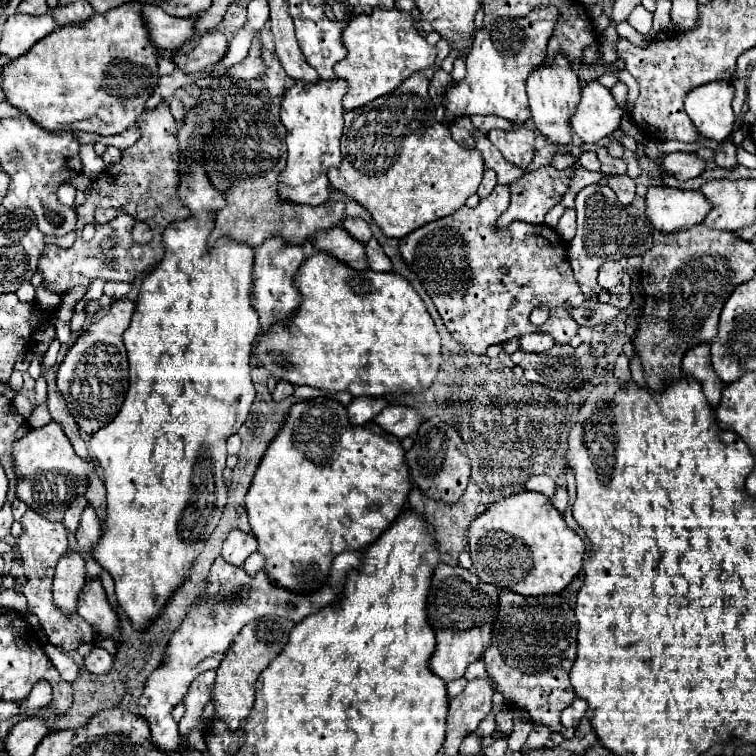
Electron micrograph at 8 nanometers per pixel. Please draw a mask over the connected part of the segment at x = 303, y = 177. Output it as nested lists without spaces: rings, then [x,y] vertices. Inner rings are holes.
[[[319,79],[315,85],[307,85],[305,81],[295,81],[293,87],[287,89],[281,101],[281,123],[287,129],[287,167],[279,175],[279,195],[293,203],[319,205],[329,199],[329,167],[337,167],[341,163],[339,141],[343,135],[343,105],[341,99],[347,93],[347,81],[343,79]]]

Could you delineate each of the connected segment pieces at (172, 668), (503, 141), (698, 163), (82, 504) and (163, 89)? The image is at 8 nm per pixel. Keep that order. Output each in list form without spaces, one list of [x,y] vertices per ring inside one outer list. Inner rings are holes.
[[[343,551],[333,559],[331,573],[327,577],[325,587],[317,589],[315,593],[295,593],[285,587],[275,587],[271,583],[271,579],[267,577],[267,571],[259,571],[257,575],[251,577],[245,573],[243,567],[227,565],[227,561],[223,561],[223,557],[217,557],[211,565],[205,589],[193,601],[185,619],[179,623],[179,627],[171,635],[171,639],[165,647],[165,653],[163,653],[161,667],[157,667],[147,677],[143,693],[139,697],[139,713],[137,715],[141,715],[145,721],[149,721],[153,745],[165,753],[175,751],[179,747],[177,721],[171,717],[171,709],[183,701],[191,681],[199,673],[219,667],[229,645],[233,643],[235,635],[239,633],[239,629],[245,623],[265,617],[265,615],[277,615],[277,617],[285,617],[285,619],[291,619],[297,623],[303,617],[317,613],[321,607],[331,603],[331,599],[341,589],[347,573],[357,565],[361,565],[361,553],[359,551],[355,551],[355,553]]]
[[[523,123],[523,125],[513,125],[509,131],[491,129],[487,137],[503,153],[507,161],[519,165],[521,169],[529,167],[535,151],[535,137],[537,137],[533,127]]]
[[[667,153],[661,161],[663,169],[679,181],[687,181],[705,171],[705,161],[695,153]]]
[[[77,497],[77,499],[71,501],[69,509],[65,511],[63,523],[65,523],[65,527],[67,527],[71,533],[77,531],[77,525],[79,525],[79,521],[81,521],[81,513],[83,513],[85,507],[87,507],[87,499],[85,499],[85,497]]]
[[[176,68],[172,74],[160,76],[157,87],[162,98],[167,99],[172,96],[176,90],[183,88],[187,83],[192,84],[192,78],[187,77],[186,73]]]

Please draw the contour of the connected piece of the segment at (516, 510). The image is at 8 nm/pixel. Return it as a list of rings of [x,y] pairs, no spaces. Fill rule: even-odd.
[[[519,491],[491,503],[485,513],[471,521],[467,539],[473,569],[485,583],[527,597],[555,595],[583,569],[583,539],[567,527],[563,515],[537,491]]]

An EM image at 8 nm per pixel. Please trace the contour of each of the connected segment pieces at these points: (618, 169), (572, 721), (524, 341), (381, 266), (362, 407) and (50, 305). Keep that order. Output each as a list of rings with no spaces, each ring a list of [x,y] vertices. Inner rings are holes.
[[[597,147],[597,157],[599,157],[599,161],[601,161],[601,173],[603,173],[603,175],[613,175],[613,173],[623,175],[625,169],[627,169],[627,165],[625,165],[621,159],[611,157],[605,147]]]
[[[575,697],[575,699],[573,699],[573,705],[567,707],[567,709],[561,713],[561,723],[563,723],[563,727],[577,727],[579,721],[581,721],[581,717],[585,715],[585,711],[587,711],[587,703],[585,703],[585,701],[579,701],[579,699]]]
[[[546,333],[527,334],[519,339],[521,349],[529,351],[529,353],[543,353],[547,349],[551,349],[551,345],[555,344],[554,339]]]
[[[371,237],[371,241],[367,243],[367,247],[365,247],[365,251],[367,251],[367,259],[369,259],[369,267],[373,269],[373,271],[391,271],[391,261],[389,261],[389,257],[383,253],[383,249],[381,249],[381,245],[379,245],[379,241],[375,239],[375,237]]]
[[[357,397],[353,399],[353,403],[347,407],[349,409],[349,419],[351,425],[363,425],[367,421],[371,421],[379,411],[383,411],[383,407],[387,407],[389,401],[387,397]]]
[[[39,287],[39,289],[37,289],[35,301],[37,301],[41,307],[45,307],[45,309],[55,309],[55,307],[59,307],[59,303],[61,303],[59,295],[57,295],[57,293],[51,293],[51,291],[45,289],[45,287]]]

